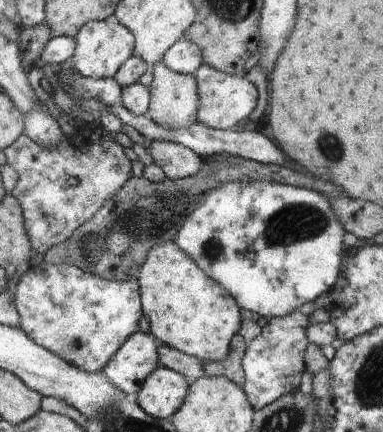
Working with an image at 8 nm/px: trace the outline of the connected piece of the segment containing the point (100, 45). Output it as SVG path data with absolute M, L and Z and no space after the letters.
M118 20L88 22L77 38L76 56L71 60L80 74L90 79L113 79L121 65L134 54L134 34Z

